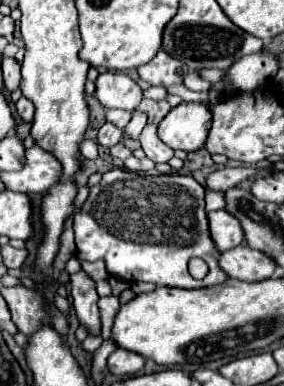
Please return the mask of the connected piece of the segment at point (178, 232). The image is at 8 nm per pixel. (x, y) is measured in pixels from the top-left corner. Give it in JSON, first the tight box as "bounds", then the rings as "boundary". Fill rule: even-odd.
{"bounds":[74,169,228,289],"boundary":[[[110,169],[104,173],[102,181],[90,189],[86,203],[74,215],[76,255],[86,261],[102,259],[110,275],[126,279],[128,283],[150,281],[182,289],[220,285],[228,279],[222,269],[218,269],[220,253],[210,241],[204,193],[206,189],[192,177]],[[198,255],[210,267],[208,275],[200,281],[192,279],[188,273],[188,261]]]}

